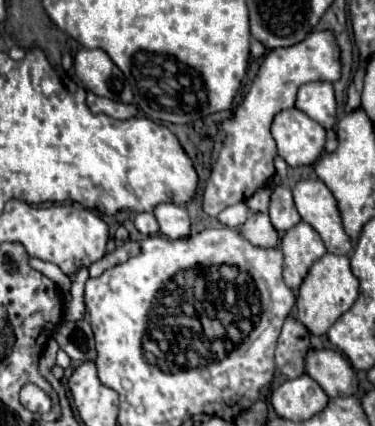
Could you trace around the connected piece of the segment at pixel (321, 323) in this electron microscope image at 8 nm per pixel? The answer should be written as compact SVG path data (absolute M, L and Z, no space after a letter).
M325 253L321 259L313 263L307 277L303 279L297 295L297 319L313 333L325 335L327 329L355 303L359 297L359 281L351 273L349 257Z

